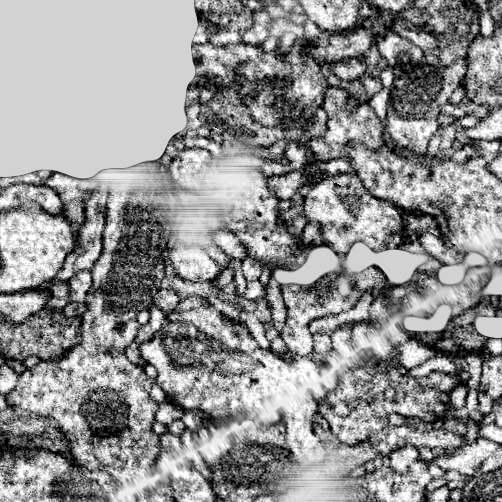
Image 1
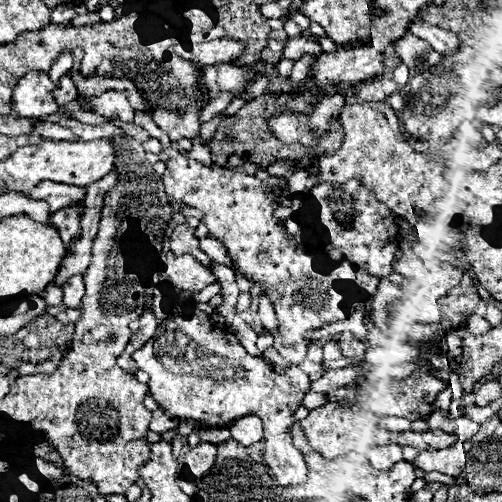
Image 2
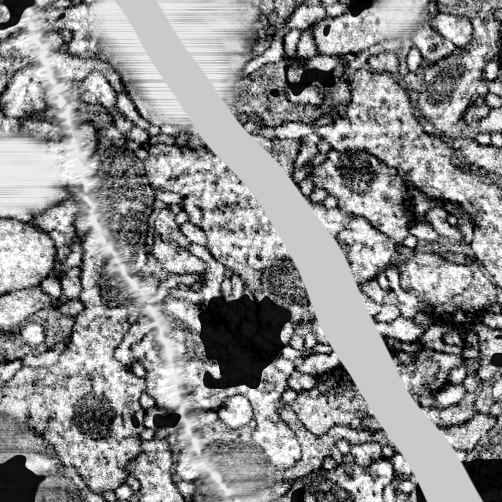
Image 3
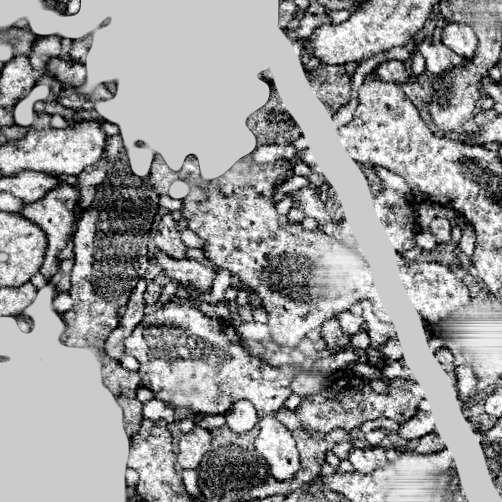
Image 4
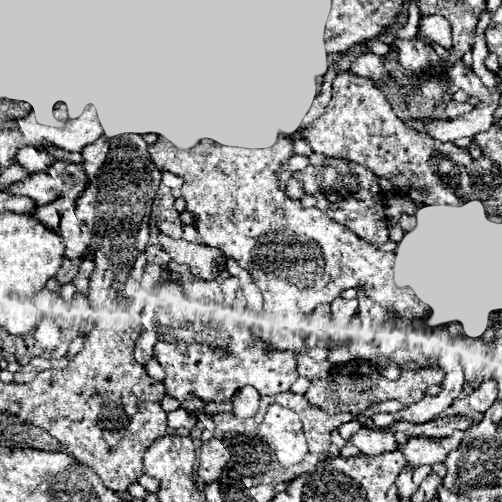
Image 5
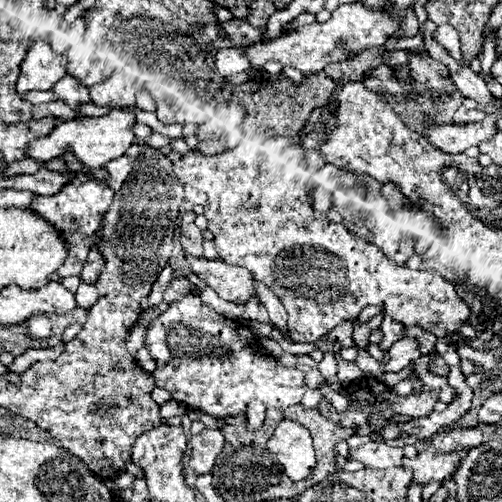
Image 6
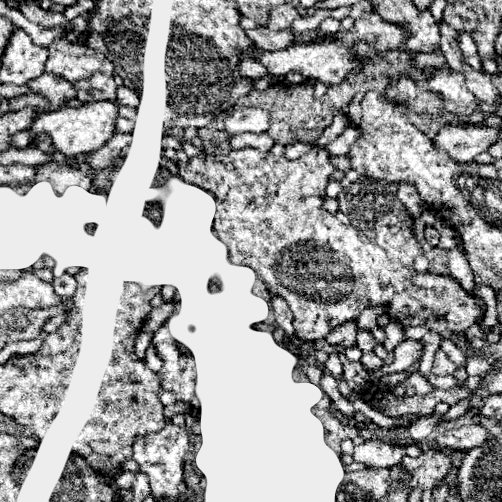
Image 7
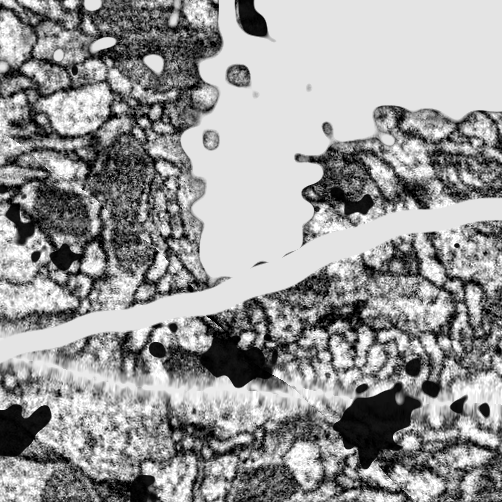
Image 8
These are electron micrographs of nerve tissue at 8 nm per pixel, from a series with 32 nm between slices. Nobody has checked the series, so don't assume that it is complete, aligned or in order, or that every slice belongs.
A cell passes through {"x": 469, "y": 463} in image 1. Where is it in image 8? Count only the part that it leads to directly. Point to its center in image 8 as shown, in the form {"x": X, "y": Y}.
{"x": 424, "y": 486}

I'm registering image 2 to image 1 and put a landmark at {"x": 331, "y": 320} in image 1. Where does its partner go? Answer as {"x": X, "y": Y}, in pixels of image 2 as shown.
{"x": 323, "y": 328}

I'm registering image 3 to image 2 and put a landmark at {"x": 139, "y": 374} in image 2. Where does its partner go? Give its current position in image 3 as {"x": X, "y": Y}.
{"x": 136, "y": 369}

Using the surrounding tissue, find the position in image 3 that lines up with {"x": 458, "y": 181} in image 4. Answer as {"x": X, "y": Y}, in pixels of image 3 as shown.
{"x": 450, "y": 175}

